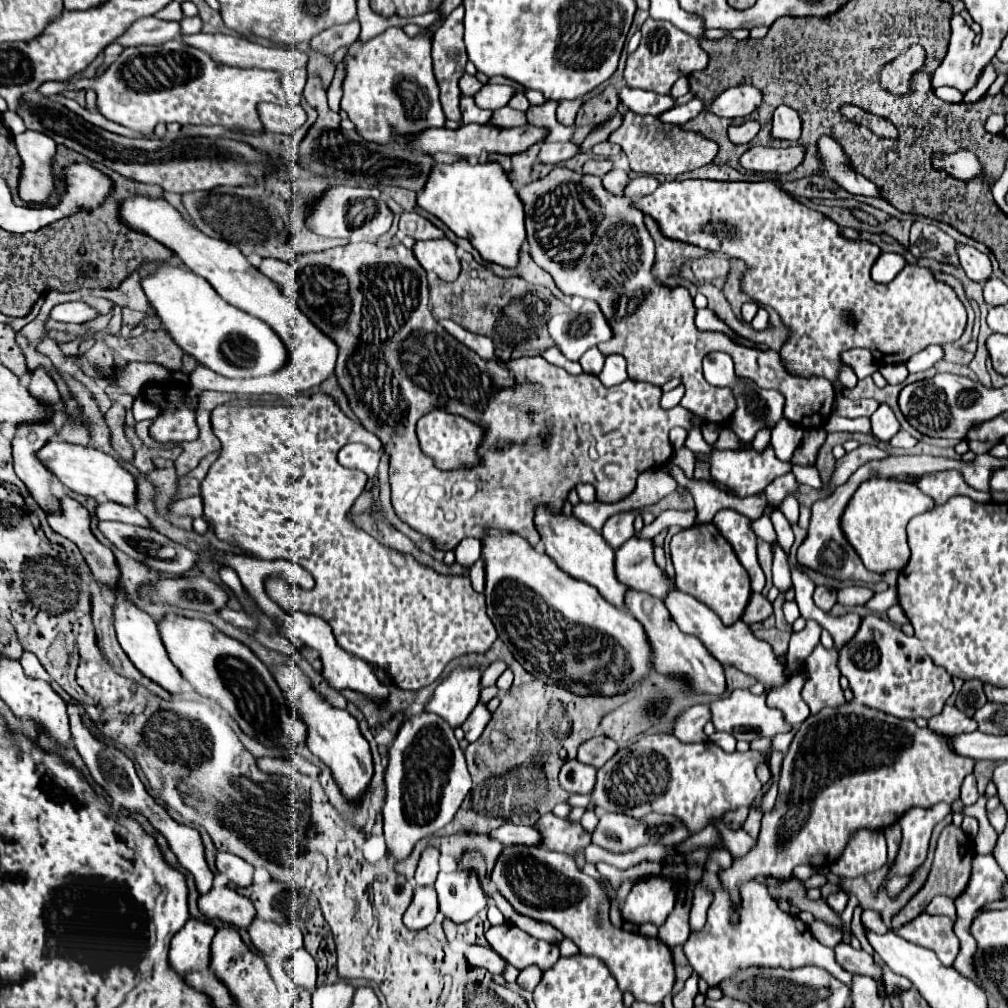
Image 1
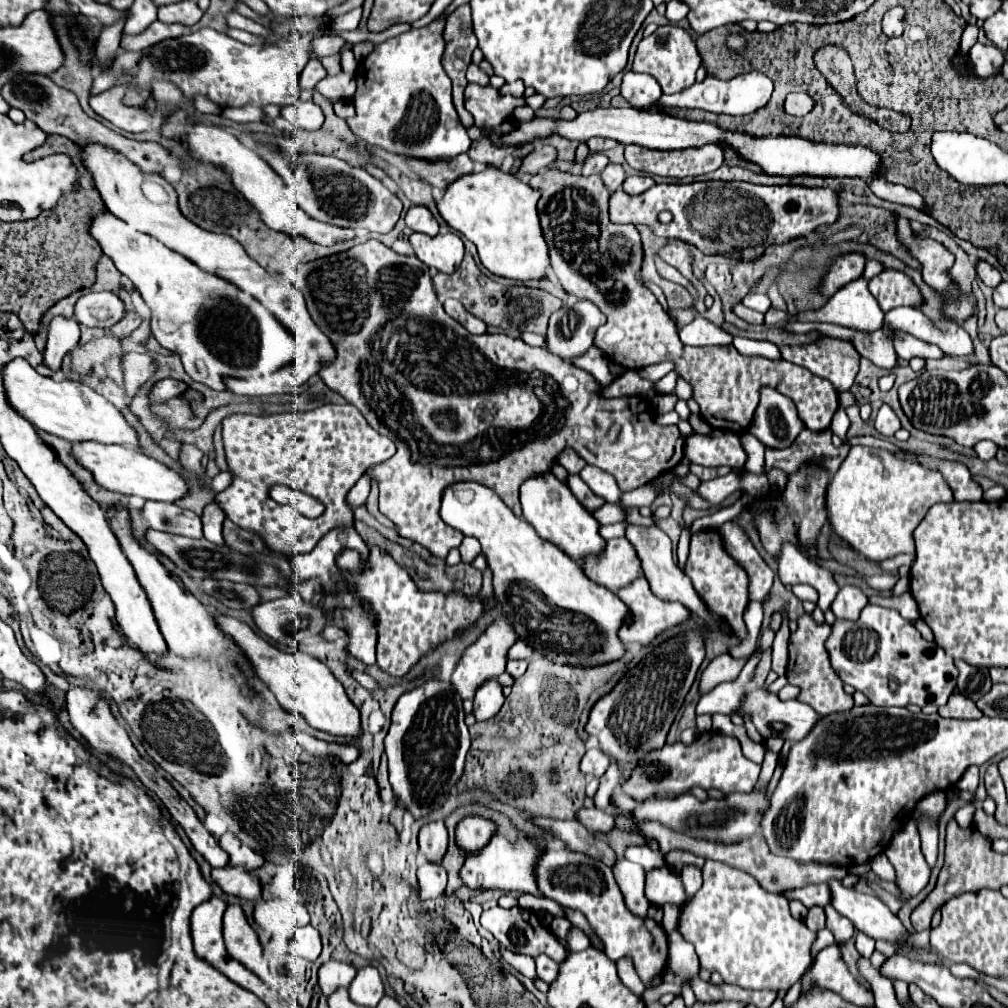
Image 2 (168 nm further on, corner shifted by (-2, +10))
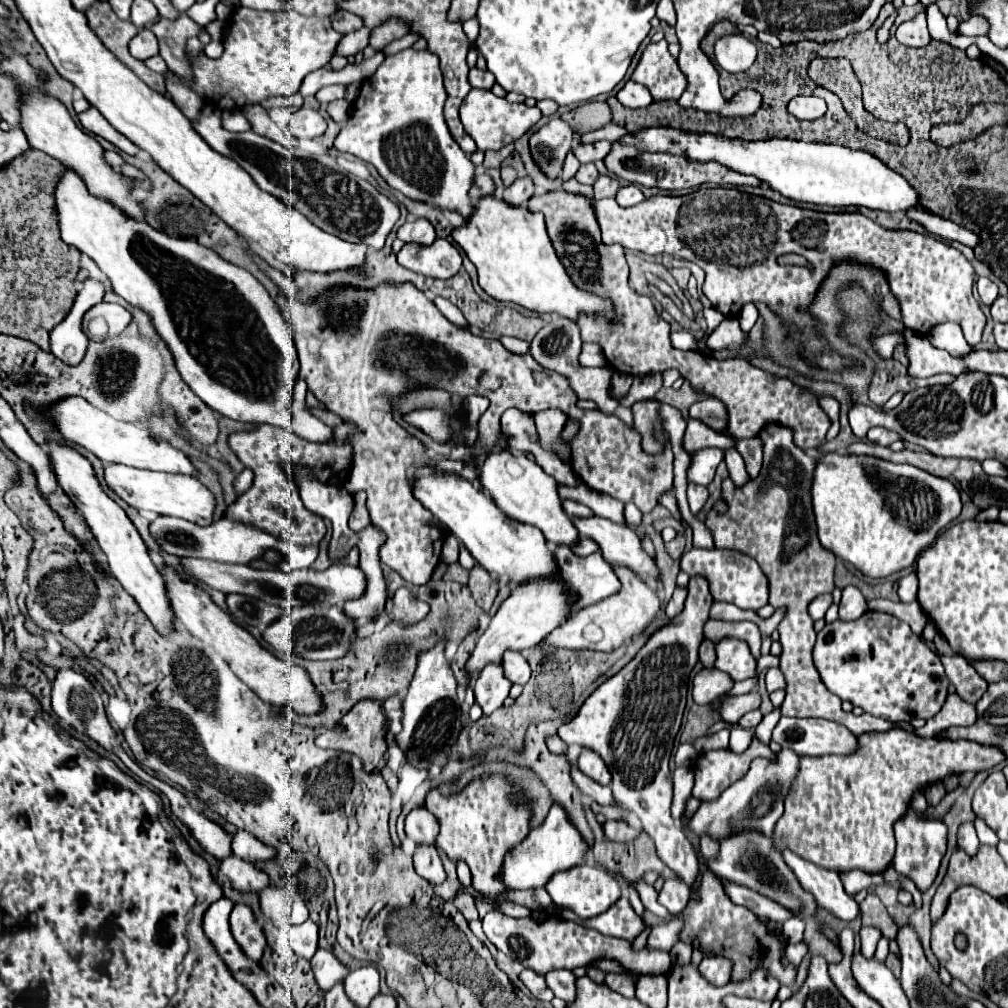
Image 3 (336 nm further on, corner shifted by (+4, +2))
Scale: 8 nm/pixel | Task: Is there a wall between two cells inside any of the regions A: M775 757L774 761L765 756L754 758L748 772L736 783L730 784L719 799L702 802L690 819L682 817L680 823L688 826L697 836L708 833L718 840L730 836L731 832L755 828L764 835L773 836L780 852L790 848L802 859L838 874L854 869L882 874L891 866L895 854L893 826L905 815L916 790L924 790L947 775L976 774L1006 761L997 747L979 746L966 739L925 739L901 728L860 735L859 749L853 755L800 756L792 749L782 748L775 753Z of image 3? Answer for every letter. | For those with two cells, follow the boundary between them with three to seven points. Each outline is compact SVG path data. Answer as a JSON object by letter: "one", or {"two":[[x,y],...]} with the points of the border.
{"A":{"two":[[801,756],[800,768],[792,788],[785,797],[784,810],[774,825],[773,835]]}}

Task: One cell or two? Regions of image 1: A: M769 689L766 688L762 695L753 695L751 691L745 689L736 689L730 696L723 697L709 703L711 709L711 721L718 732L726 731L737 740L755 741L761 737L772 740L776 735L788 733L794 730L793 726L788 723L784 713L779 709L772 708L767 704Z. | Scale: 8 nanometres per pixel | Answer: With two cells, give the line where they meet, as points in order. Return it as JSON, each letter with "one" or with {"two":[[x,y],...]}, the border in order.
{"A":"one"}

